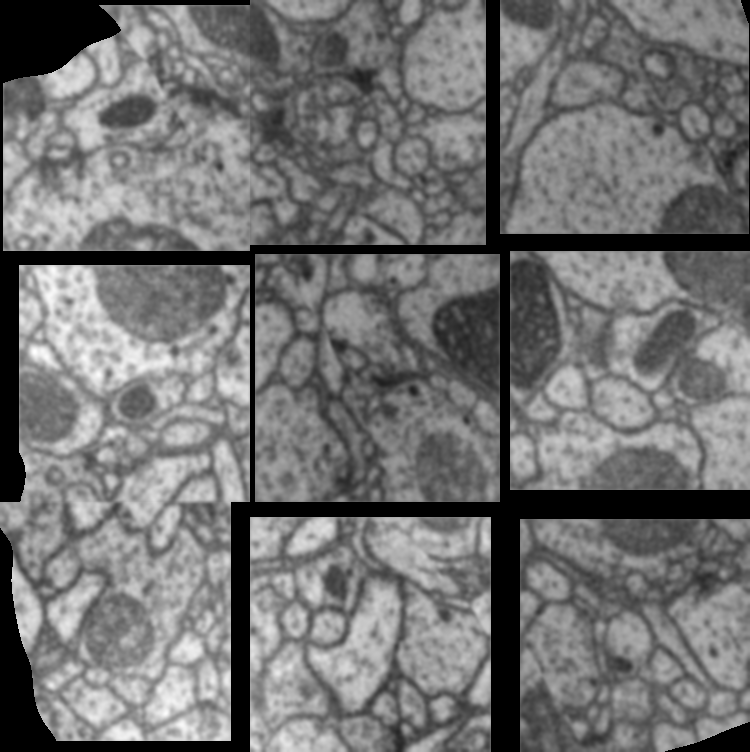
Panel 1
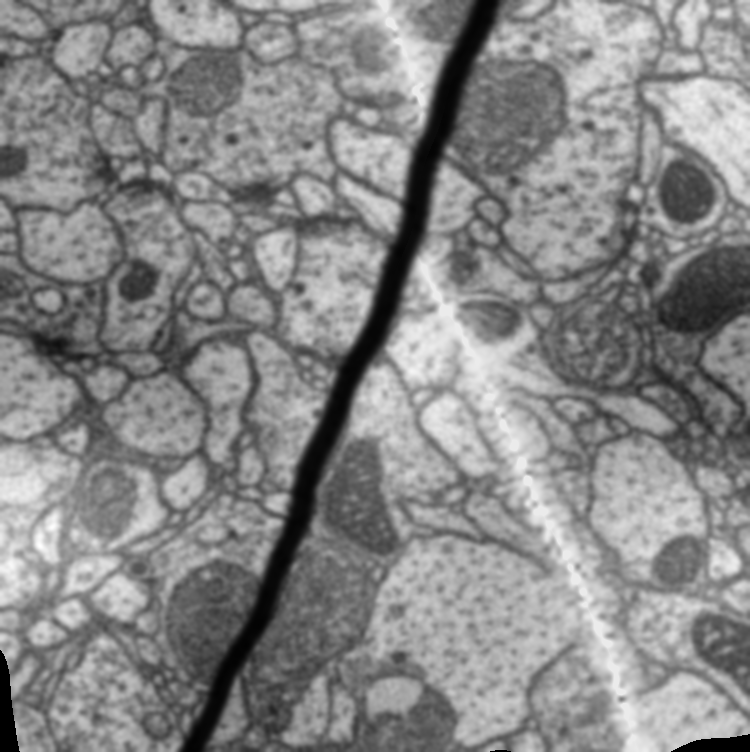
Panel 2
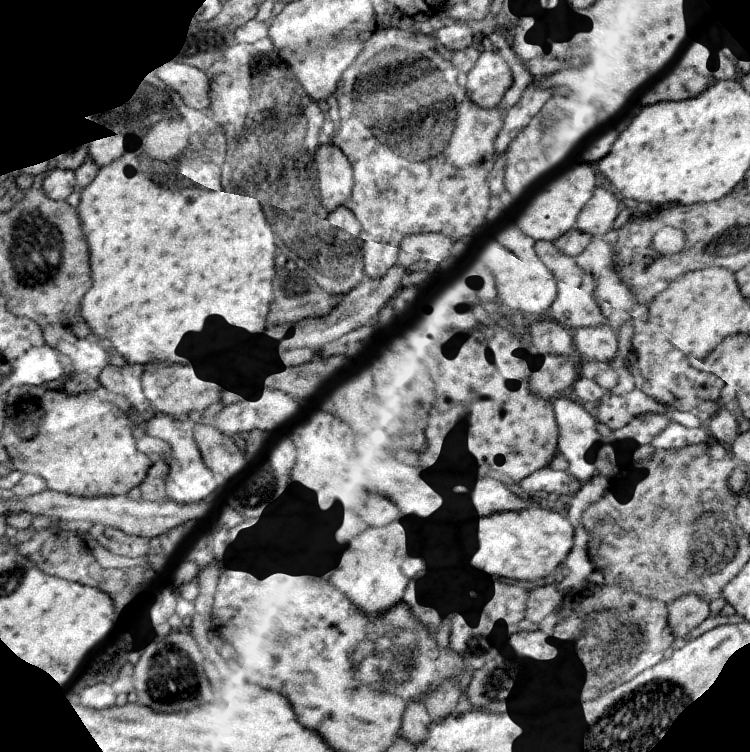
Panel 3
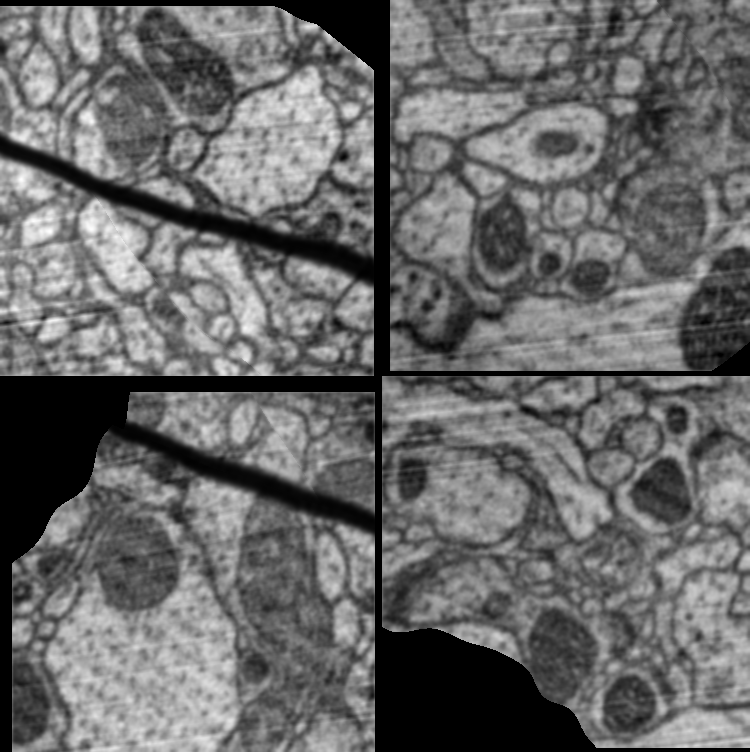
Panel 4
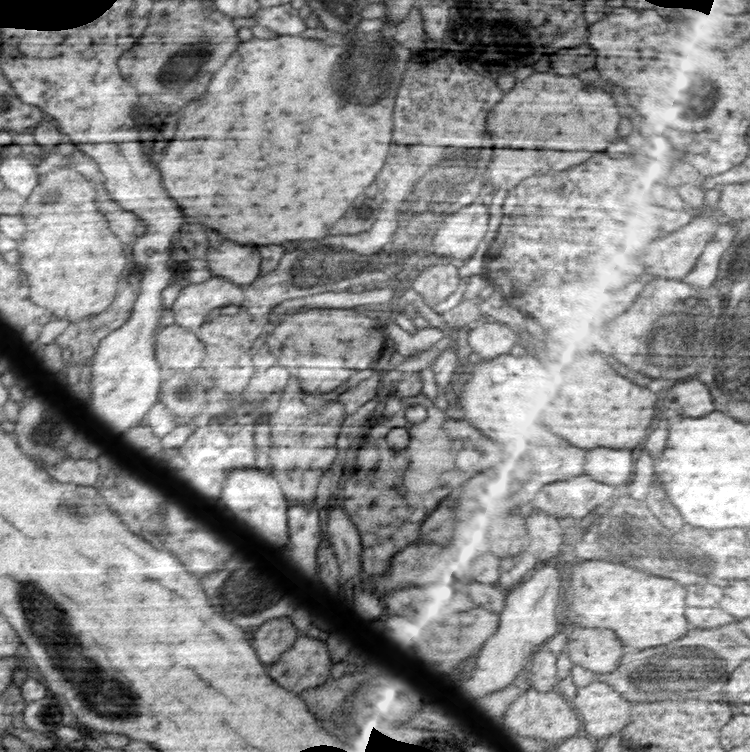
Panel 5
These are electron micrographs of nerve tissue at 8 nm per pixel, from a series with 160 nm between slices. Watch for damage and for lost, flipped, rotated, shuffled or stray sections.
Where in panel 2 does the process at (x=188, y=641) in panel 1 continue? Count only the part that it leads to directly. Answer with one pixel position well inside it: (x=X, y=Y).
(x=148, y=126)

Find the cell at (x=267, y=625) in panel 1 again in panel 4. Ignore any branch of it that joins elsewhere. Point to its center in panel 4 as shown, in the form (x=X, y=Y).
(x=658, y=27)

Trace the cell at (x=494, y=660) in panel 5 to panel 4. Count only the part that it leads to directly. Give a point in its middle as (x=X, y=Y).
(x=223, y=265)

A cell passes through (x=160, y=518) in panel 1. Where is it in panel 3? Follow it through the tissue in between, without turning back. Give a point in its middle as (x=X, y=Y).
(x=563, y=481)

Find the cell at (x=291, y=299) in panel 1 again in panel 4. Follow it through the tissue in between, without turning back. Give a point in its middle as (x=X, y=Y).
(x=673, y=567)

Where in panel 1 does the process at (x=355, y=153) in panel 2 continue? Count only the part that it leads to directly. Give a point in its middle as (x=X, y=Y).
(x=142, y=494)

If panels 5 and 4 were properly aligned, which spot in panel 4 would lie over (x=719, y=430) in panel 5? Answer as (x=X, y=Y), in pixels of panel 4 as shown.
(x=231, y=147)

